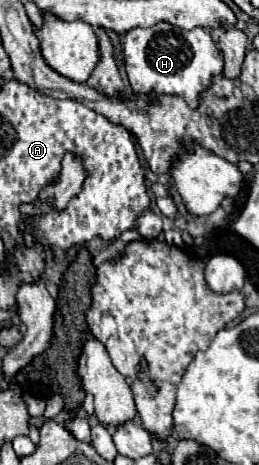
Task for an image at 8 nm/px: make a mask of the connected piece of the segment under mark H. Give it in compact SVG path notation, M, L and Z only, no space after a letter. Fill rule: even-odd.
M157 22L151 28L129 30L125 36L123 54L133 92L155 90L161 94L179 94L191 108L197 106L199 94L211 82L211 78L223 70L223 56L215 48L209 32L203 28L177 30L167 22Z

